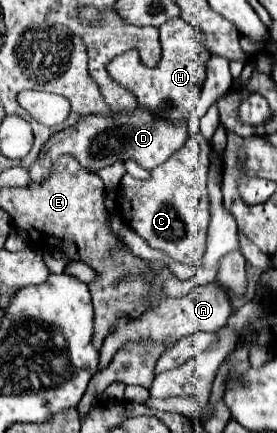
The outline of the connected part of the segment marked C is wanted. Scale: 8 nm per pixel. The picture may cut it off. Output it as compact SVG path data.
M199 135L189 139L177 153L165 163L151 169L149 179L125 179L119 185L119 203L123 221L147 241L151 249L163 251L167 257L199 265L205 253L205 235L209 225L209 197L207 197L207 167L209 167L209 145Z

